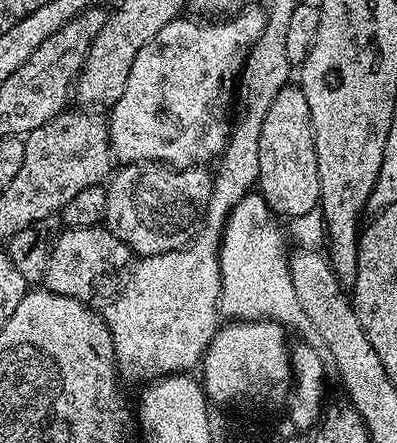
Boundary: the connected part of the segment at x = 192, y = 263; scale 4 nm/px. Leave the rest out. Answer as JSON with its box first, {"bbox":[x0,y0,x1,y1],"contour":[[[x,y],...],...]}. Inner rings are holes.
{"bbox":[105,221,221,384],"contour":[[[218,221],[205,222],[198,227],[197,233],[187,245],[173,252],[161,252],[157,256],[148,258],[140,257],[130,267],[131,279],[128,280],[127,287],[120,292],[119,299],[108,304],[105,321],[111,333],[111,349],[115,364],[118,373],[124,379],[132,378],[133,381],[139,382],[138,384],[143,384],[168,374],[194,371],[194,366],[196,369],[202,363],[203,353],[207,351],[213,336],[219,331],[221,325],[219,313],[221,226]]]}

